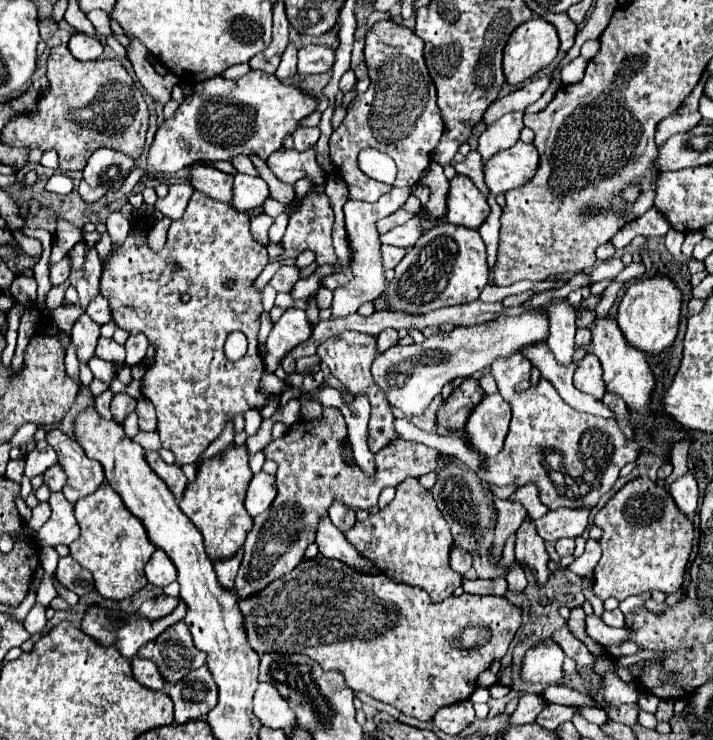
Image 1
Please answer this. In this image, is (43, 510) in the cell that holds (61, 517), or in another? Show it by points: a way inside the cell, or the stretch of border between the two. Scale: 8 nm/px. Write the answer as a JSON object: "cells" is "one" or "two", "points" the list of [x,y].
{"cells":"two","points":[[36,534],[41,530],[41,527],[45,523],[47,523],[47,521],[49,521],[49,517],[51,516],[52,511],[48,502]]}

